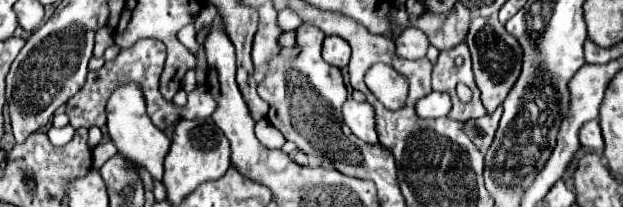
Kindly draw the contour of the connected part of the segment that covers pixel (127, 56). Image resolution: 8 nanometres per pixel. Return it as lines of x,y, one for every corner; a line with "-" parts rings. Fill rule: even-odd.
142,39
128,51
120,51
120,55
112,63
104,63
102,69
90,71
84,87
66,103
66,115
70,117
70,125
72,127
102,127
106,123
104,107
106,107
108,97
124,79
130,79
130,81
142,85
146,105
148,105
148,115
156,123
156,127
160,127
164,131
170,123
174,123
174,119
178,115
178,107
174,103
166,101
158,91
158,77
162,73
164,59
166,59
164,43
160,43
158,39

